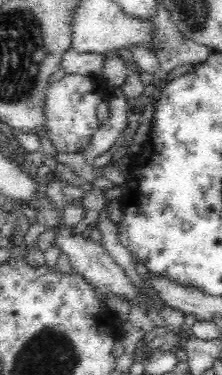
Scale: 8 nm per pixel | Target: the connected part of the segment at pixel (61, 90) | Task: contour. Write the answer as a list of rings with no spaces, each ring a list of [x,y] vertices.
[[[65,74],[48,86],[45,101],[47,137],[57,152],[80,153],[88,150],[91,137],[99,127],[96,110],[103,99],[102,93],[98,93],[98,84],[90,76]]]

